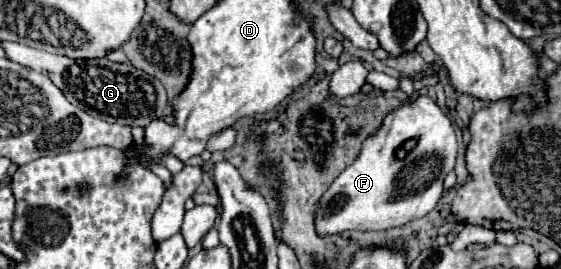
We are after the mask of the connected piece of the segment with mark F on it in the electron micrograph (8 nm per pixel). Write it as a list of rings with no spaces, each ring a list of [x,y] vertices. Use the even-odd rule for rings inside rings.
[[[419,95],[417,99],[403,103],[401,107],[389,111],[379,125],[379,129],[369,135],[357,159],[333,181],[327,193],[321,197],[321,207],[317,209],[317,231],[319,235],[335,235],[341,231],[373,231],[401,227],[413,219],[419,219],[435,209],[443,193],[443,179],[453,171],[457,159],[457,135],[447,113],[429,97]]]

